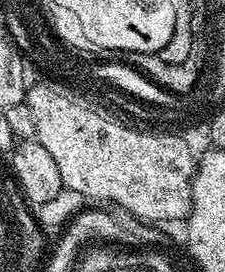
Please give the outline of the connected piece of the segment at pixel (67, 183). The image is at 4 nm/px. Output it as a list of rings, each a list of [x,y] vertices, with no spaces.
[[[38,82],[27,89],[25,101],[36,124],[34,138],[44,144],[52,160],[56,160],[63,187],[72,192],[80,192],[86,200],[99,198],[102,202],[114,202],[110,204],[143,218],[146,222],[181,223],[190,213],[196,169],[196,153],[194,154],[193,148],[186,143],[187,139],[180,135],[160,135],[146,128],[134,130],[124,124],[104,120],[104,117],[86,108],[70,94],[69,96],[46,82]]]

